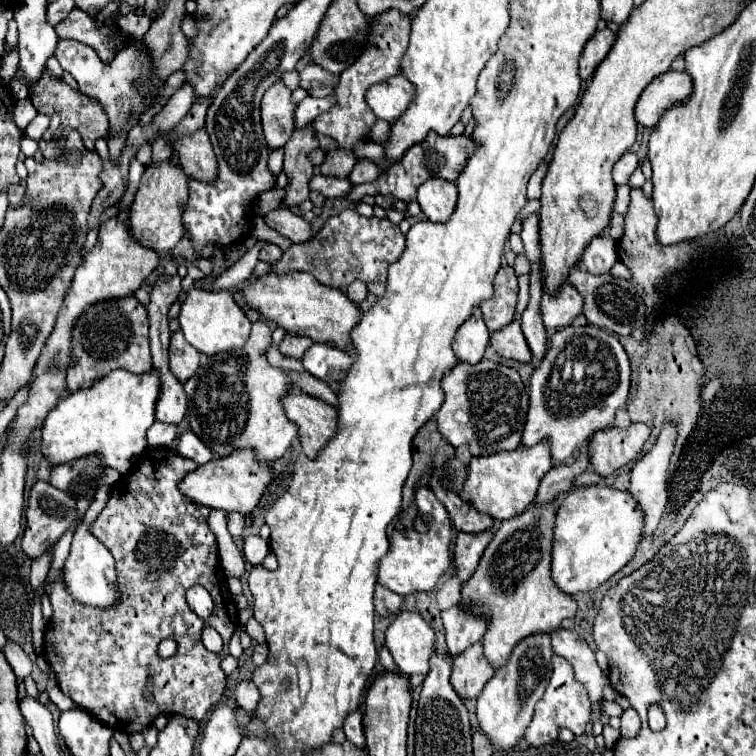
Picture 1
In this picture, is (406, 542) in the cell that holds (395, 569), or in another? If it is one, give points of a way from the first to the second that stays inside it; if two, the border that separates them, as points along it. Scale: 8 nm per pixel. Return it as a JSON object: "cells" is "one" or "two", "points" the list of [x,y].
{"cells":"one","points":[[398,556]]}

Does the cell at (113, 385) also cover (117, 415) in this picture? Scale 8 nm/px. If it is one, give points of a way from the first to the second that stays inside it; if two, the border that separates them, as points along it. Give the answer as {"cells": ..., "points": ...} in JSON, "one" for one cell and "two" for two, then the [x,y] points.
{"cells":"one","points":[[112,400]]}

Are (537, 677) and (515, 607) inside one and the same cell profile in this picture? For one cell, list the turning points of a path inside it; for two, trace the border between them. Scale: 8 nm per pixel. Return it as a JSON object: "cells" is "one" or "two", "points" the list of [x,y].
{"cells":"two","points":[[495,669],[504,666],[514,646],[518,642],[523,641],[524,638],[537,633],[551,633]]}

